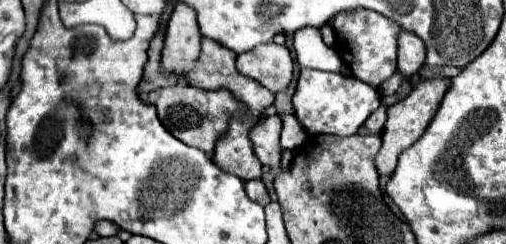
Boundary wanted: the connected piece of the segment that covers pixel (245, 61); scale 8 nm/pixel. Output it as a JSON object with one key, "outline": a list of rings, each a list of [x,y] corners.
{"outline":[[[266,42],[236,58],[240,74],[254,78],[272,94],[284,90],[292,80],[292,56],[286,46]]]}

